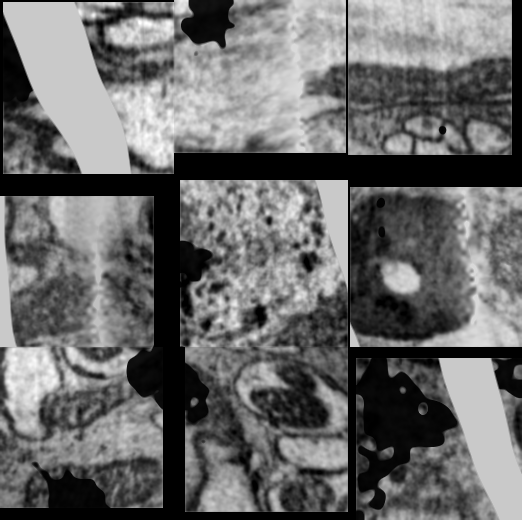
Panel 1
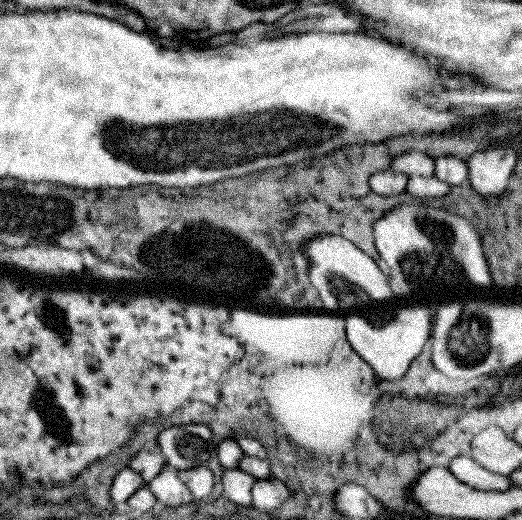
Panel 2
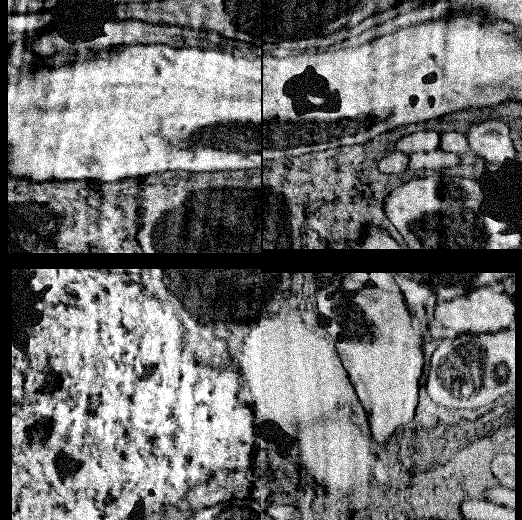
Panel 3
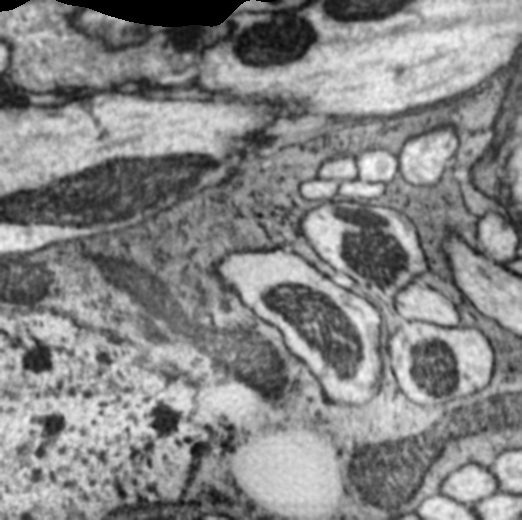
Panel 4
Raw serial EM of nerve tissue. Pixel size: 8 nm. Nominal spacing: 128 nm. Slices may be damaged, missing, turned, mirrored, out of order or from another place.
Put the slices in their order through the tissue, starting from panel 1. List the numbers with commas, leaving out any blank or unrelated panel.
1, 3, 2, 4

